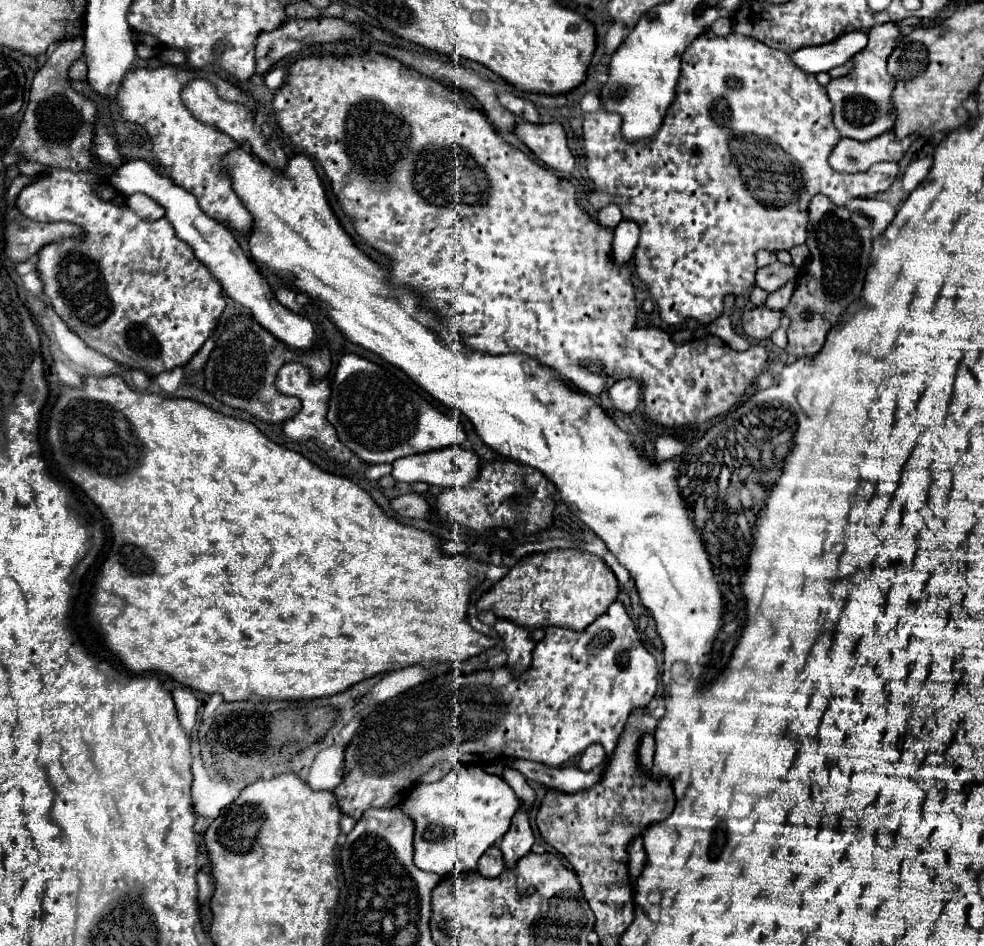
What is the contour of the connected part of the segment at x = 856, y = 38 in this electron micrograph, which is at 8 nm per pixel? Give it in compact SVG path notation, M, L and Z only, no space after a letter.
M853 30L829 44L801 48L793 52L791 58L803 72L819 74L845 64L847 60L851 60L851 56L855 56L855 52L861 52L865 44L867 44L867 34L861 30Z

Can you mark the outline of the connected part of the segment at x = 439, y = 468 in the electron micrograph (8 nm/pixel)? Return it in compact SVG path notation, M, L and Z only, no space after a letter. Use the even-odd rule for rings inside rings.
M463 446L457 448L441 448L437 452L425 452L417 456L405 456L401 460L393 462L393 478L397 482L427 482L441 488L465 488L477 478L477 472L481 470L481 460L473 450L467 450Z

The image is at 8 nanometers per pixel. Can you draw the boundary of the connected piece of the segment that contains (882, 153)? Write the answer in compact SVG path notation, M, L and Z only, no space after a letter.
M893 132L881 134L869 142L857 142L851 138L841 138L829 156L829 164L843 174L865 172L877 162L899 162L911 142L919 136L907 136L897 140Z

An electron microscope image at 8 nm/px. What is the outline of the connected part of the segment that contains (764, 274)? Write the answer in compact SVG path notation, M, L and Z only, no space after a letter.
M775 262L757 270L757 286L763 288L765 292L775 292L795 276L797 276L795 266L785 266L781 262Z

